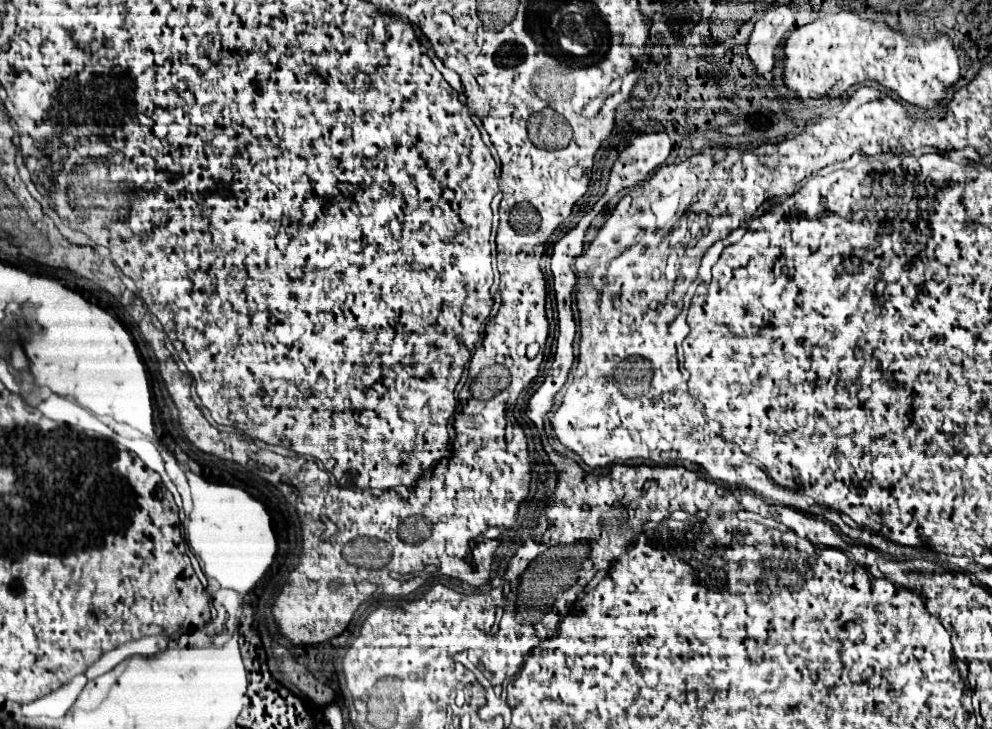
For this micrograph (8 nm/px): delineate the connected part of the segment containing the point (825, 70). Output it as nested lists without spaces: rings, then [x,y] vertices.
[[[839,11],[797,27],[785,39],[785,85],[799,97],[839,97],[851,85],[877,81],[919,107],[933,107],[959,79],[959,55],[945,33],[921,39],[901,37],[885,21],[865,21],[857,11]]]

